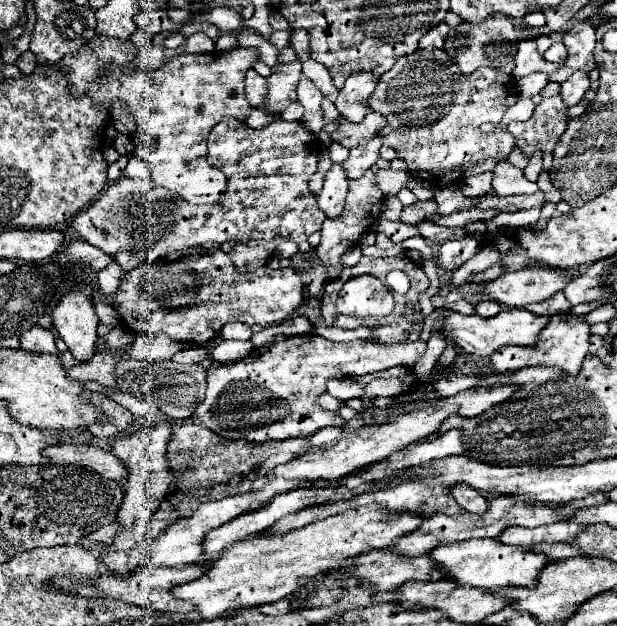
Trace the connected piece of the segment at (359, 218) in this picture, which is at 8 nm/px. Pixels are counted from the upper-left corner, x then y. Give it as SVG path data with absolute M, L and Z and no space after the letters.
M372 170L366 172L366 176L362 176L358 180L350 180L348 184L350 186L348 186L348 196L346 196L346 208L344 208L340 218L324 222L324 226L322 226L322 240L320 240L318 248L316 248L316 254L328 268L330 278L335 277L341 271L341 258L348 251L348 248L356 246L358 240L362 238L362 234L366 234L378 222L384 203L384 194L376 186Z

